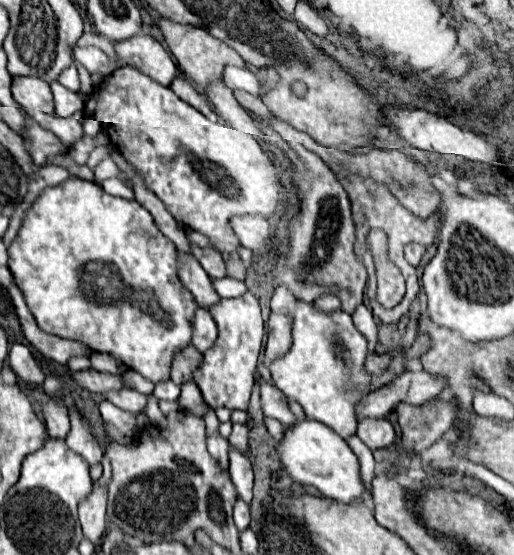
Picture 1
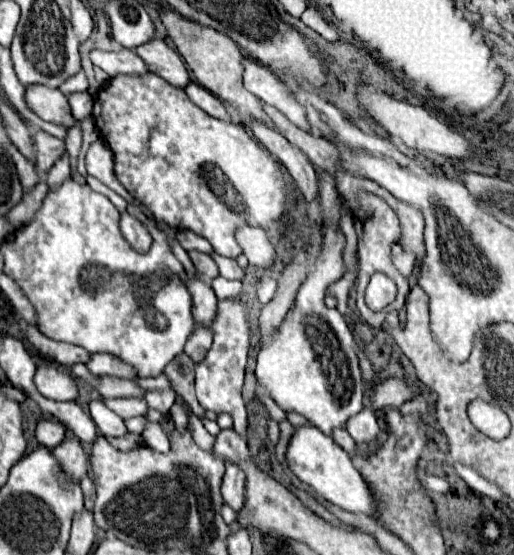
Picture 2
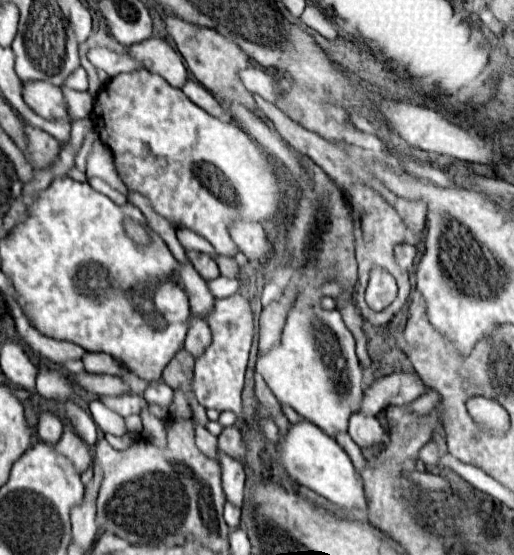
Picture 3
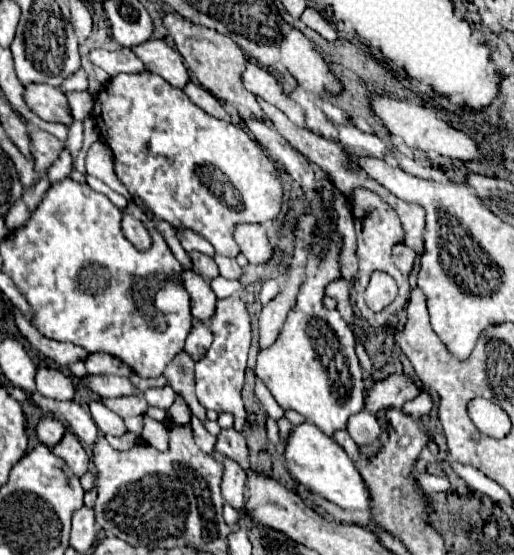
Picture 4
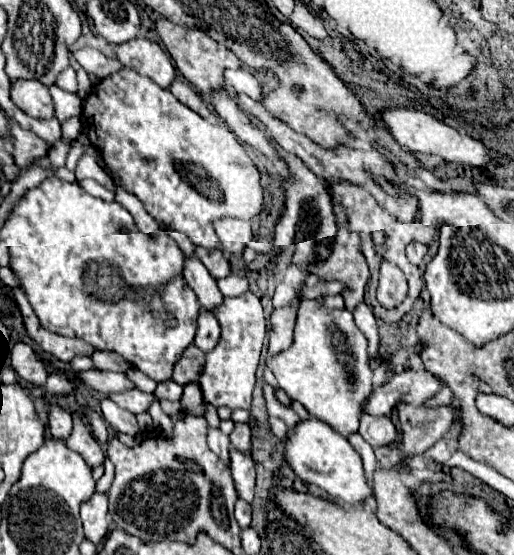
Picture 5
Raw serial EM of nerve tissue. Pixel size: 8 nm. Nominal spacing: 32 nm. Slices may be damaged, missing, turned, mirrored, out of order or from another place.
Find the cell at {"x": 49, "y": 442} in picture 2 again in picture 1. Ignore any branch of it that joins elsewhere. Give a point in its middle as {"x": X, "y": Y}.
{"x": 56, "y": 417}

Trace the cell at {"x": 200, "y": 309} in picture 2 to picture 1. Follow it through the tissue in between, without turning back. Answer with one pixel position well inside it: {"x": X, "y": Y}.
{"x": 190, "y": 273}

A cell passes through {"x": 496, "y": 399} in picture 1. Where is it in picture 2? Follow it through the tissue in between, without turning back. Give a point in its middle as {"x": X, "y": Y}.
{"x": 492, "y": 422}

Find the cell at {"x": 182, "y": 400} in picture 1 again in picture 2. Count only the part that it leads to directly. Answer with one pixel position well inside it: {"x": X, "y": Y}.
{"x": 179, "y": 417}

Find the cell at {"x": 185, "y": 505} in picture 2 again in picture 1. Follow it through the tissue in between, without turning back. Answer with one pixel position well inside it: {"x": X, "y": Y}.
{"x": 166, "y": 486}

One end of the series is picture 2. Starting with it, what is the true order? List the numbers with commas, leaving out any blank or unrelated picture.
2, 4, 3, 5, 1

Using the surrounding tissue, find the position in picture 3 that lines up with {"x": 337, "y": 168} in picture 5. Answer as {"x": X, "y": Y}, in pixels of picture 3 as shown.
{"x": 348, "y": 167}

